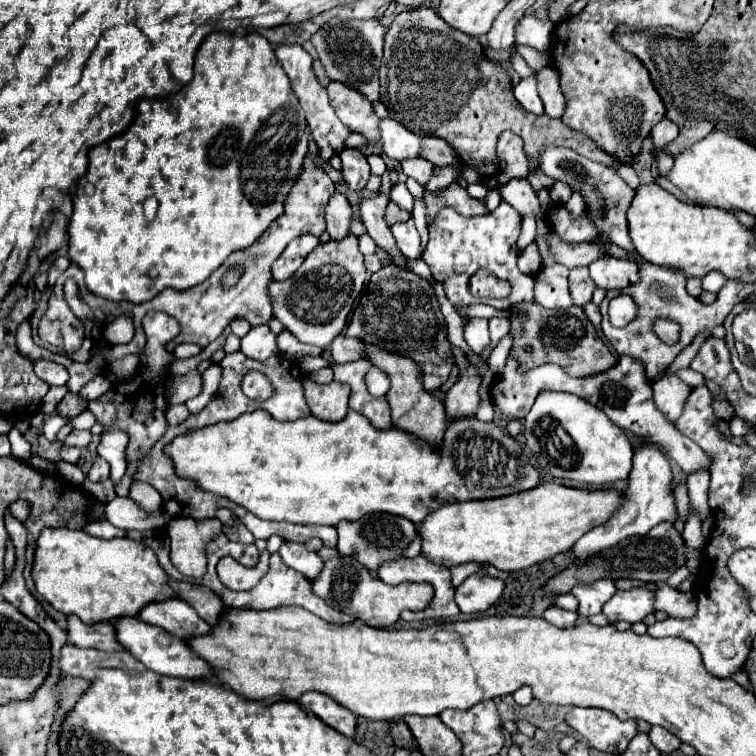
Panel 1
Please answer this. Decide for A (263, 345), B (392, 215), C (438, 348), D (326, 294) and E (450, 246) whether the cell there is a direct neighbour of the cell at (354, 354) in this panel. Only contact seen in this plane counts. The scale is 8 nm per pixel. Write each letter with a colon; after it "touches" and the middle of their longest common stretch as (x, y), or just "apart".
A: apart
B: apart
C: touches (355, 338)
D: touches (334, 338)
E: apart

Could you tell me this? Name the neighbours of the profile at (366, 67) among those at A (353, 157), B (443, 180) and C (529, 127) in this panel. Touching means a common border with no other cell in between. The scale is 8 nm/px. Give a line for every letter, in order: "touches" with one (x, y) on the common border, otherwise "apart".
A: apart
B: apart
C: touches (380, 65)

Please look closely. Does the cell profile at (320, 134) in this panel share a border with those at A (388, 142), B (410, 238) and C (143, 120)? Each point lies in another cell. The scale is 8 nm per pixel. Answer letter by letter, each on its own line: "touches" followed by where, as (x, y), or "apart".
A: apart
B: apart
C: touches (293, 90)

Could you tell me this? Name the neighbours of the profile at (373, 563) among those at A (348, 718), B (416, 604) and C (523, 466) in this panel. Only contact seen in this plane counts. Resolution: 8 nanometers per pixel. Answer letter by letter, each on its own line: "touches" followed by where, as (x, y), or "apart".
A: apart
B: touches (360, 563)
C: touches (378, 512)

